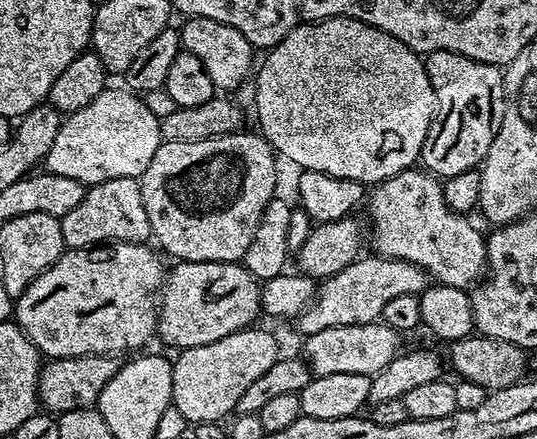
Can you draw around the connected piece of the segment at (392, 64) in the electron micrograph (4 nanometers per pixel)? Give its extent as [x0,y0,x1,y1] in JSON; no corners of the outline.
[253,18,435,184]

